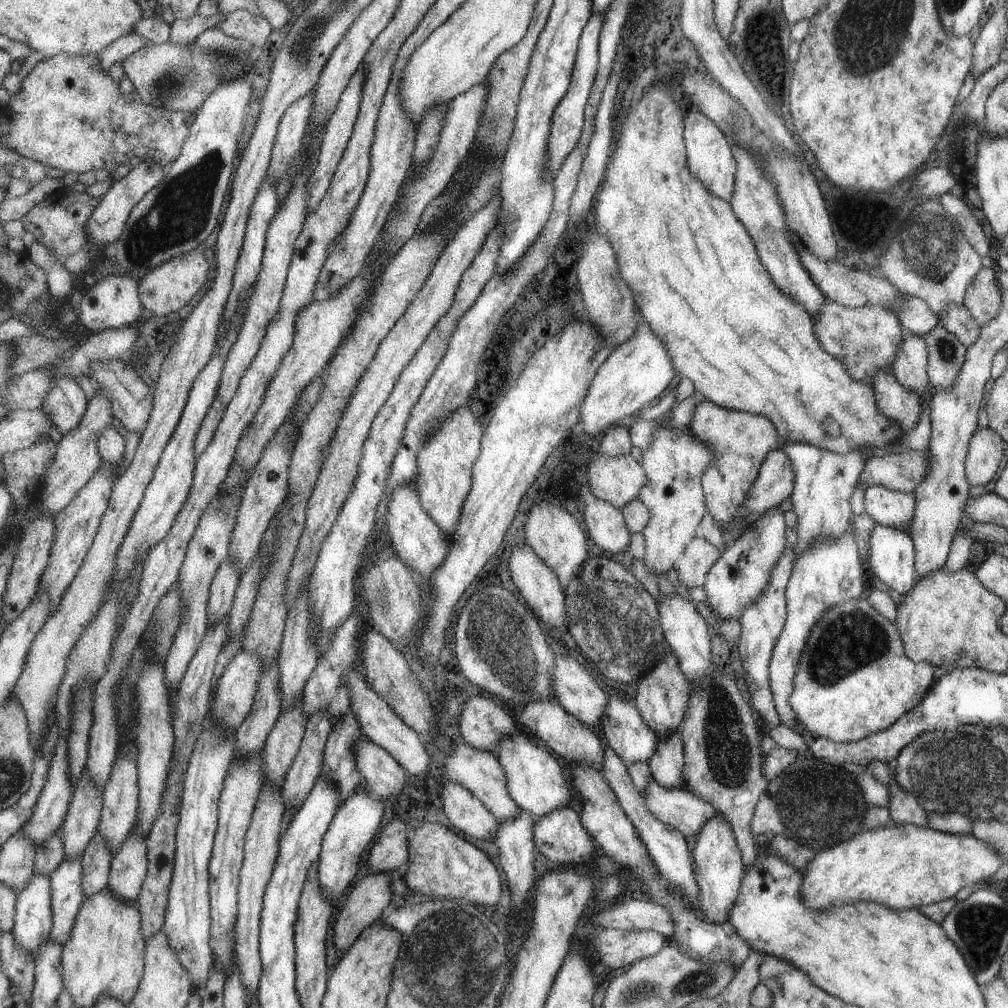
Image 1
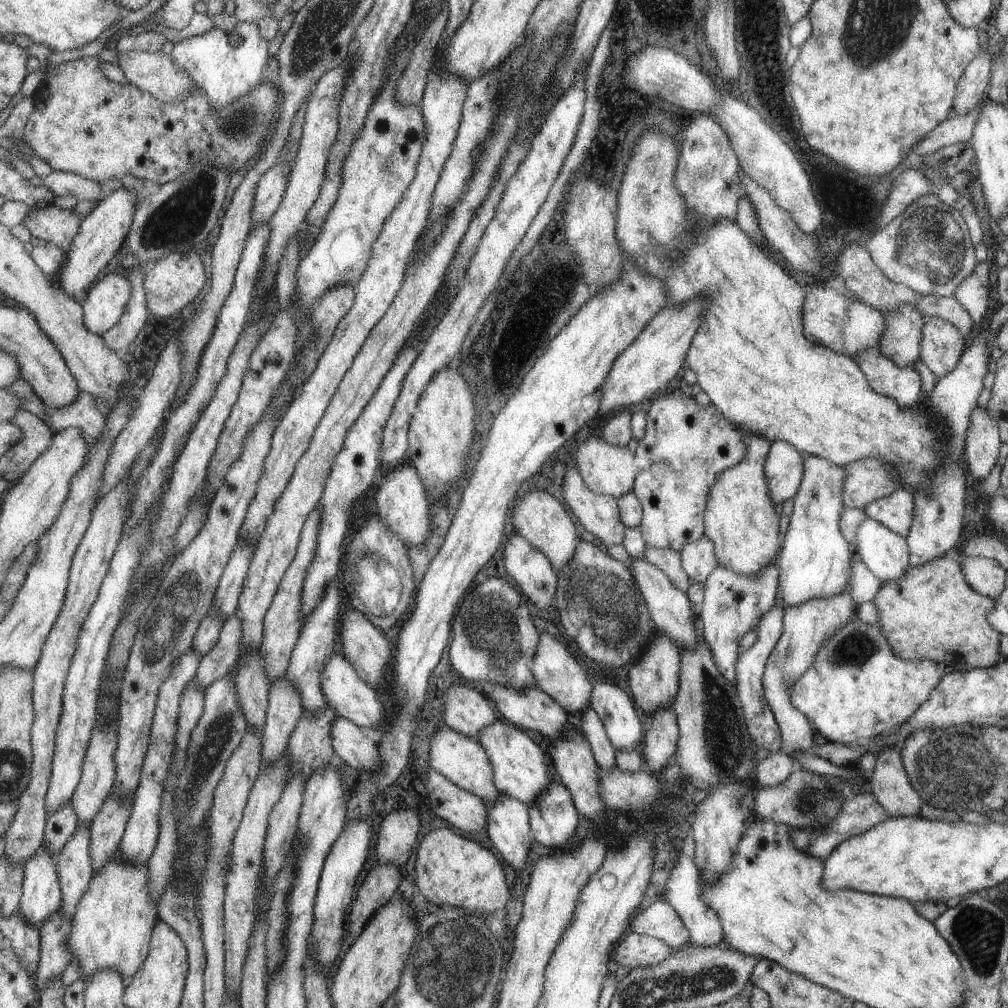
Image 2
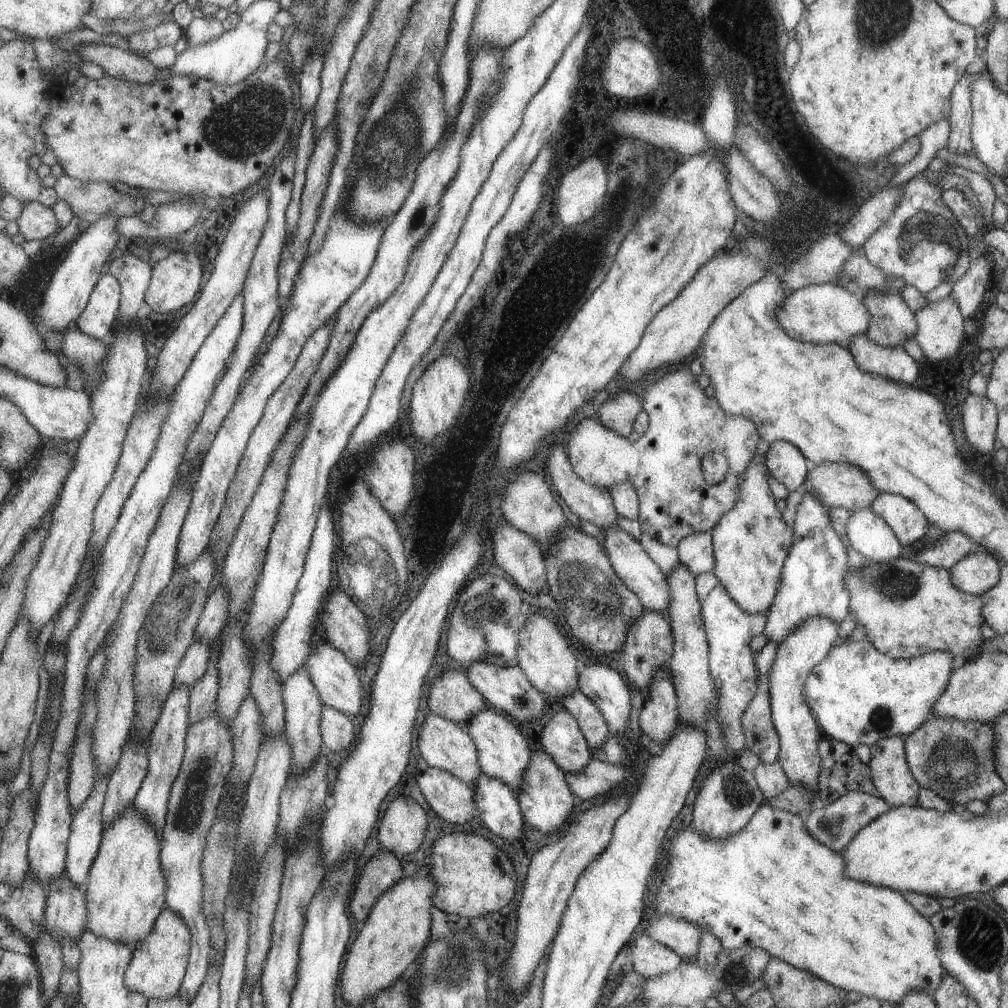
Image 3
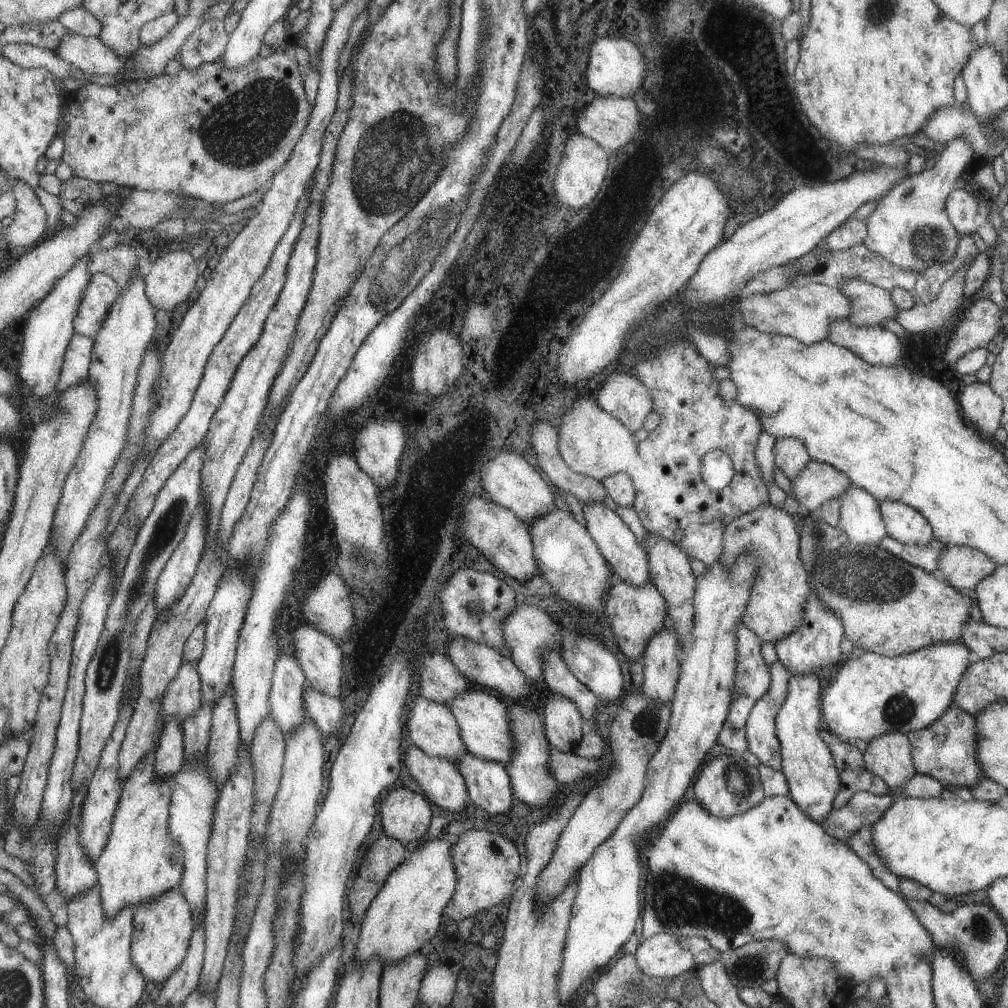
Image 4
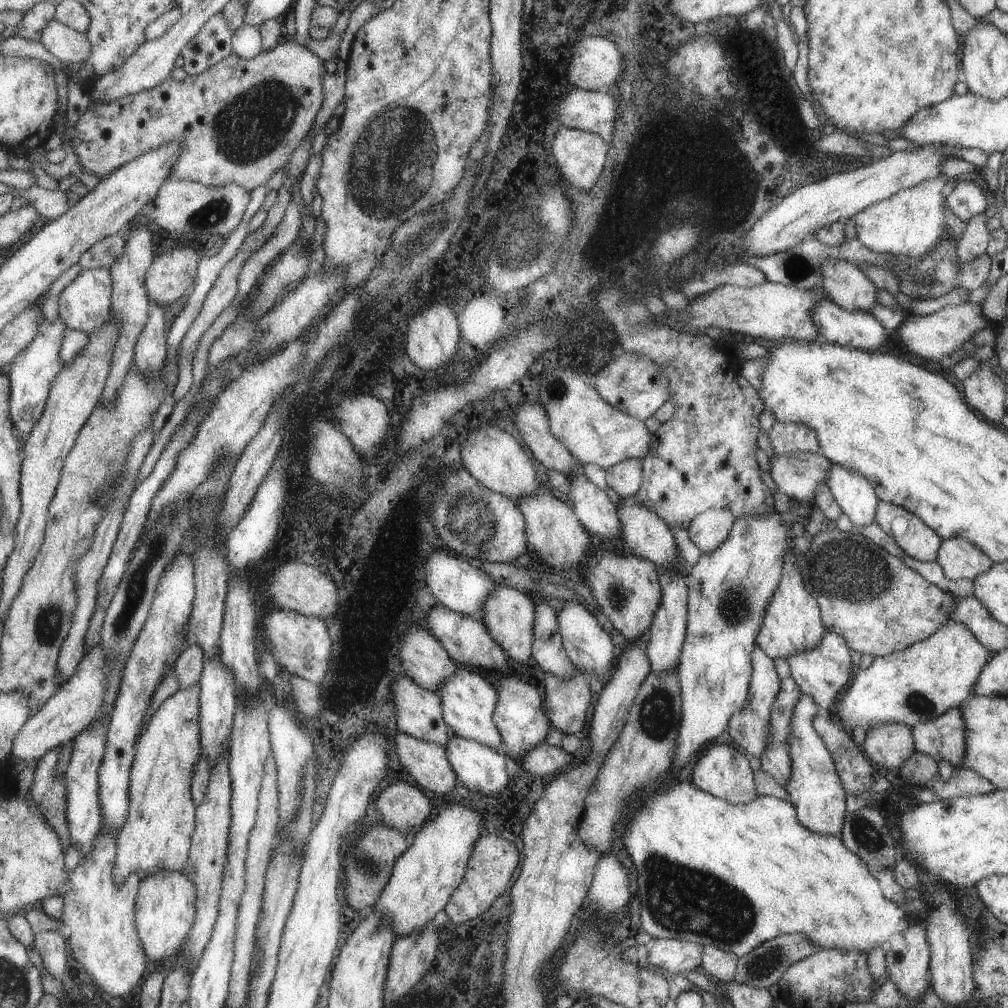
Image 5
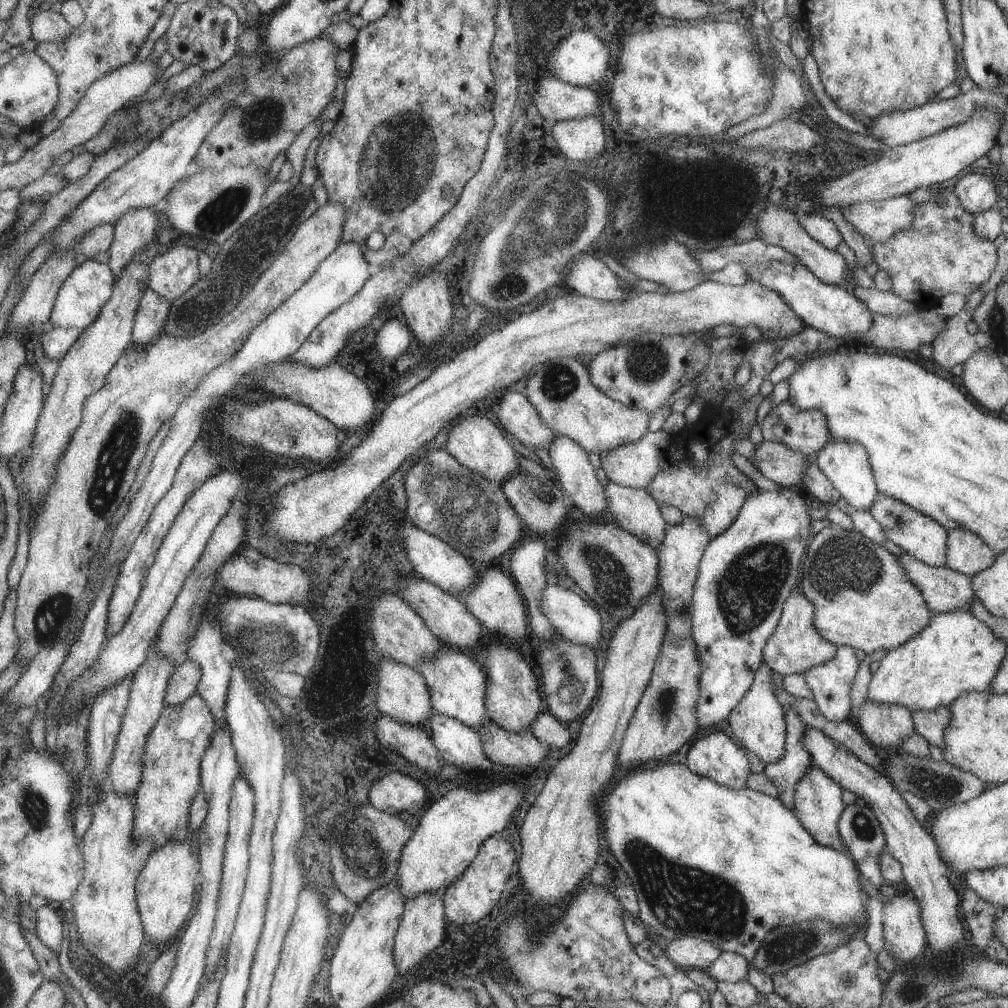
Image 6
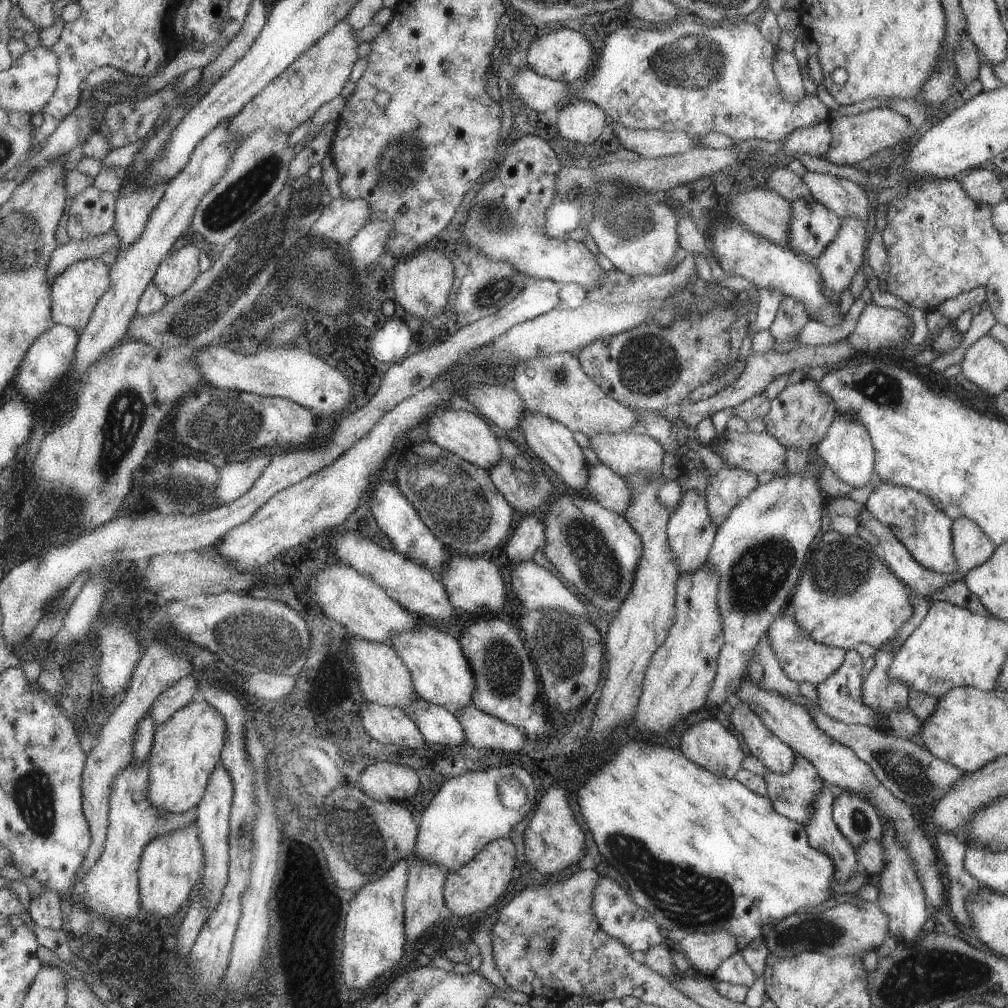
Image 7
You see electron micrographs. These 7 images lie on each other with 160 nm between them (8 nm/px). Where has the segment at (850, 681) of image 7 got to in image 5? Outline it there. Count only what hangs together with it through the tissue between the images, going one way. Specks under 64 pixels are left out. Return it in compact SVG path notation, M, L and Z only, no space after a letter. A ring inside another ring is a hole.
M825 629L822 642L818 647L799 653L785 659L789 665L791 678L798 684L801 694L809 695L819 705L821 711L831 714L837 700L839 690L851 680L851 658L849 658L849 647L843 636Z

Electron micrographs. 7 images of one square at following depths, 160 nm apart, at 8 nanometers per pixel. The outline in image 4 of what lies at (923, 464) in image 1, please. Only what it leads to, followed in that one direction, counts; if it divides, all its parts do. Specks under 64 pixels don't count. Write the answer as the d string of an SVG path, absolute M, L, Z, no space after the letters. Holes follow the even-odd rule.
M809 460L801 474L790 480L790 484L792 498L798 502L800 512L815 514L823 501L844 495L851 482L829 464Z

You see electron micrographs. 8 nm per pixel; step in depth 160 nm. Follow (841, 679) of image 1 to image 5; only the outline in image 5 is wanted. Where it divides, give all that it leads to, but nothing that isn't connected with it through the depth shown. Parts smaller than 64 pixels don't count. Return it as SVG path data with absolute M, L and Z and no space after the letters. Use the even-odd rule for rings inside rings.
M947 620L926 639L910 644L902 651L874 657L870 666L864 670L857 670L855 678L844 690L843 696L834 706L831 715L837 718L844 731L849 732L855 726L860 726L864 730L881 723L903 723L912 727L918 722L937 718L950 708L959 708L967 698L970 698L979 673L992 655L990 649L987 649L966 625Z

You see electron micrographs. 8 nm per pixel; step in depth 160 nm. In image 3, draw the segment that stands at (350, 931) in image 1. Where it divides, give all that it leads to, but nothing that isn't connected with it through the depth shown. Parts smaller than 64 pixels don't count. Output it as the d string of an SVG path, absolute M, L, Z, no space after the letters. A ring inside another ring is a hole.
M379 850L361 869L349 910L358 922L365 922L375 899L401 879L401 864L394 853Z

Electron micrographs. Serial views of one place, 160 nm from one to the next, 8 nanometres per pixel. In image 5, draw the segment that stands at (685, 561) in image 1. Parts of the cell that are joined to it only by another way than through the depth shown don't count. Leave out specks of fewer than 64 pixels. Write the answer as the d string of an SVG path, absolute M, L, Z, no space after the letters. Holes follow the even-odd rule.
M707 509L691 519L686 531L701 553L709 552L727 536L734 519L729 509Z

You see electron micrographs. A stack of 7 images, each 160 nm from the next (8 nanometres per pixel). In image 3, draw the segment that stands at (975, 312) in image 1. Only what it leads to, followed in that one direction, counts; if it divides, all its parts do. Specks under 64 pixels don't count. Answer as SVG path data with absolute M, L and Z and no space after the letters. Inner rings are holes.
M982 254L975 260L970 260L967 272L953 283L951 292L947 296L956 302L963 318L971 318L971 314L977 310L983 298L989 280L989 264L985 256Z

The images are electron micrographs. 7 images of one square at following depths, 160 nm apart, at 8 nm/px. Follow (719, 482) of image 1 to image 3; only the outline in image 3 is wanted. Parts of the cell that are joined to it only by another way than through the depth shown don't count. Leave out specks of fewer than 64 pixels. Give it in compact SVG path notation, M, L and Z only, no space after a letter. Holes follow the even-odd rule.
M755 453L747 468L738 475L738 503L729 508L711 530L714 558L712 578L716 578L723 585L727 594L739 604L739 608L751 614L765 613L773 603L782 578L782 564L791 548L791 528L783 524L781 514L775 508L768 482L763 457Z

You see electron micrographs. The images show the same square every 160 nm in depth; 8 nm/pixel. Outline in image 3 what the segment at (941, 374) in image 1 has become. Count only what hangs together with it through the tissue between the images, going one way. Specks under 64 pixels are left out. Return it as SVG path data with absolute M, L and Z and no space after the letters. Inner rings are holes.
M945 297L943 300L927 302L927 304L914 312L916 320L916 331L913 338L921 347L923 356L935 362L941 362L943 359L950 357L961 346L964 341L963 335L963 317L959 307L951 297Z

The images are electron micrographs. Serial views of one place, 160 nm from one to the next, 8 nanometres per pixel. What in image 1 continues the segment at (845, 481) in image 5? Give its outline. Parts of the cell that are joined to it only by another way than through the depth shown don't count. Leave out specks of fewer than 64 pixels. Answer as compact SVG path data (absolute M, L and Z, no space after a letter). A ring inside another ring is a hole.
M876 524L869 535L868 544L865 561L870 574L874 574L879 581L903 596L917 579L914 572L914 544L910 534L895 527Z

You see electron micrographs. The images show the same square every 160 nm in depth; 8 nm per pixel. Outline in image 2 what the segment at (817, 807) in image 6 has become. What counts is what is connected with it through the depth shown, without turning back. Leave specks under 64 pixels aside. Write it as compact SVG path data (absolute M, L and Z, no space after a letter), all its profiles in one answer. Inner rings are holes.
M847 584L844 591L837 596L806 600L798 605L787 607L785 615L782 616L782 636L775 643L766 660L762 685L767 704L773 710L774 719L781 729L780 751L790 757L795 751L811 750L813 746L811 744L813 730L810 722L807 722L807 717L790 703L792 688L803 672L814 662L819 647L826 643L827 637L836 633L849 618L852 618L851 603L853 602L850 600L850 584Z

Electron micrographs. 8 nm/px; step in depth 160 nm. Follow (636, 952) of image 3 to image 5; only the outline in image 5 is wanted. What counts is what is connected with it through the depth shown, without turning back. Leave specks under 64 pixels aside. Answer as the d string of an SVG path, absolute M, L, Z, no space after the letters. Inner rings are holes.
M667 938L652 940L642 963L650 968L686 974L689 970L699 970L701 960L702 945Z

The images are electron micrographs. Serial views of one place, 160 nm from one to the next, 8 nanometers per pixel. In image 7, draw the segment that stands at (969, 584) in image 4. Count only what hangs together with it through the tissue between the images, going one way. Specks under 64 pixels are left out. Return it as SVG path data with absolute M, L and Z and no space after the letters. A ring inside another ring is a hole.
M959 517L953 520L953 551L962 574L985 563L995 550L993 541L972 520Z

